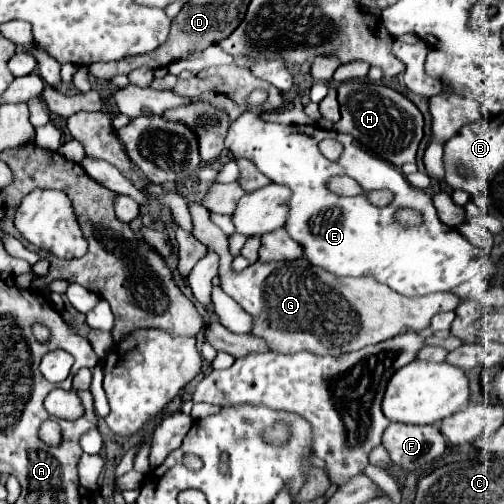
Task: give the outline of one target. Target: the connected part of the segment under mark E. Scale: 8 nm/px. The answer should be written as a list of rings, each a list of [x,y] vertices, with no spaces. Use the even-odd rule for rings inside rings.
[[[243,113],[229,127],[225,147],[235,157],[249,159],[265,177],[269,177],[271,183],[287,185],[291,189],[285,229],[305,249],[305,255],[313,265],[339,277],[375,275],[379,283],[407,297],[451,293],[449,289],[461,285],[463,281],[471,281],[477,275],[491,281],[495,265],[457,229],[441,223],[431,195],[421,189],[413,189],[395,165],[363,151],[349,135],[309,125],[271,123],[263,121],[255,113]],[[325,137],[333,137],[343,143],[343,153],[337,161],[325,159],[319,151],[317,145]],[[337,175],[353,177],[363,191],[391,189],[395,199],[391,205],[381,209],[371,205],[365,193],[341,197],[329,191],[325,183]],[[405,207],[419,211],[423,221],[415,227],[399,223],[395,213]]]

